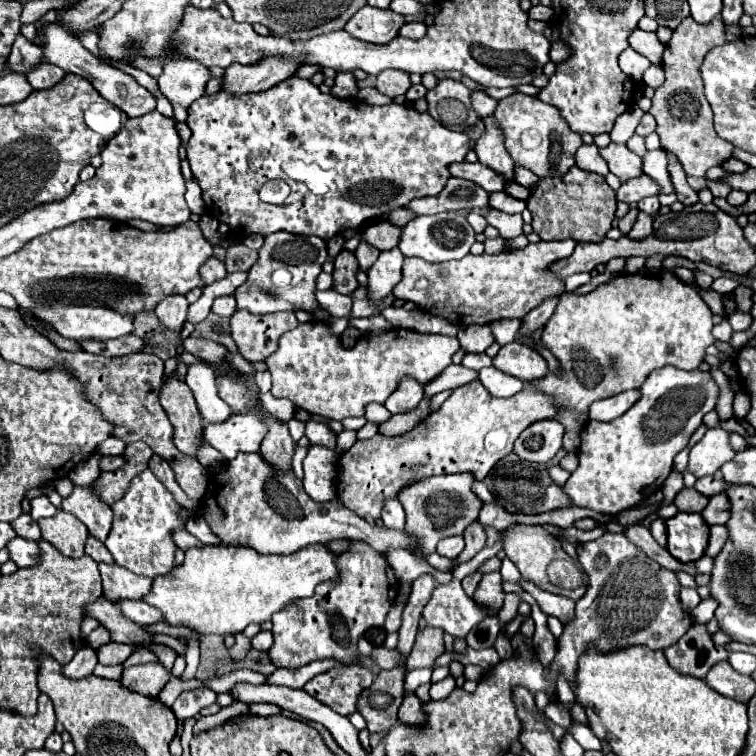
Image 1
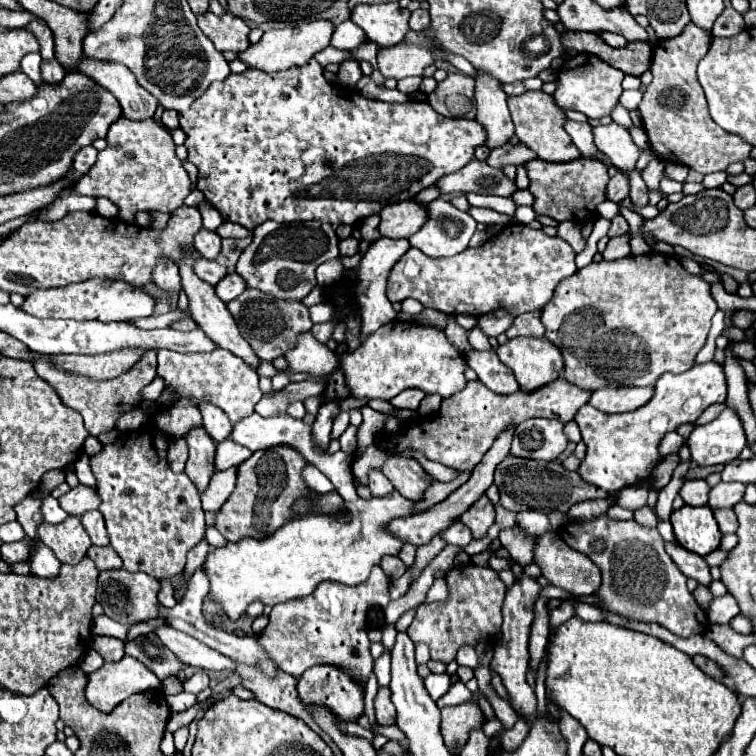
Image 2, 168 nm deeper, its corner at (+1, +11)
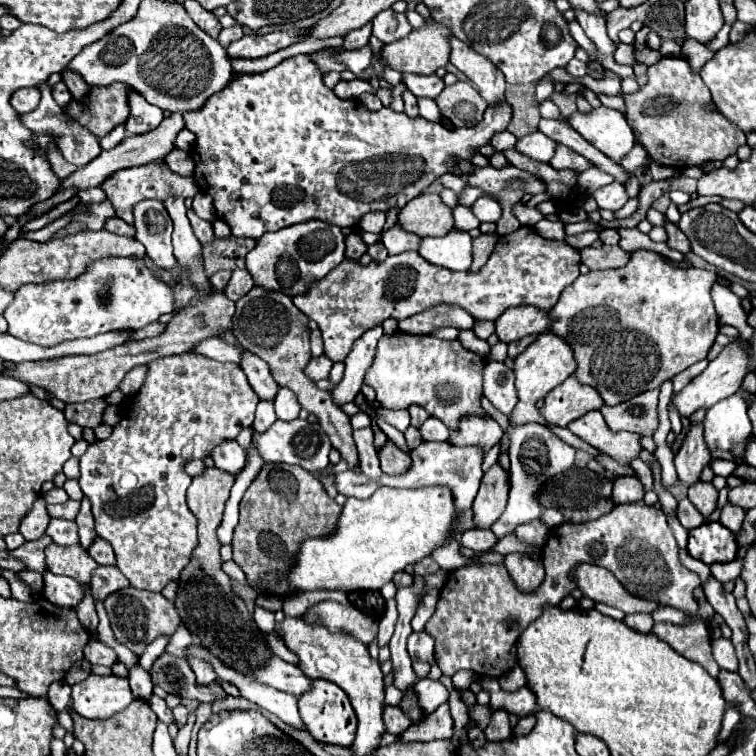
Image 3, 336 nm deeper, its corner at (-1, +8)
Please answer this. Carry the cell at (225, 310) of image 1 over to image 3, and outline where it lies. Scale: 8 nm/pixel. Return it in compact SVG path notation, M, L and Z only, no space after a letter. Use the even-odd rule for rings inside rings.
M235 270L233 272L233 276L231 276L231 280L229 280L229 284L225 286L225 296L229 298L229 300L233 300L233 302L237 302L241 296L245 296L251 288L255 286L255 282L253 282L253 278L249 276L249 272L247 270Z

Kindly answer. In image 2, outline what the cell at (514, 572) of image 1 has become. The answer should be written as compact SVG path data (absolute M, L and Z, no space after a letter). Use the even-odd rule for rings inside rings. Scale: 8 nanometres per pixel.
M457 521L457 523L453 523L449 529L443 531L443 539L445 539L447 543L453 543L453 545L459 545L459 547L465 547L465 545L471 543L473 535L471 535L471 531L469 531L461 521Z

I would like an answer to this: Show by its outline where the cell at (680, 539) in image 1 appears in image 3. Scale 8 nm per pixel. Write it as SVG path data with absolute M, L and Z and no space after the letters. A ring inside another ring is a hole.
M703 522L701 526L689 530L687 550L693 558L705 564L731 562L737 554L737 542L735 534L719 522Z

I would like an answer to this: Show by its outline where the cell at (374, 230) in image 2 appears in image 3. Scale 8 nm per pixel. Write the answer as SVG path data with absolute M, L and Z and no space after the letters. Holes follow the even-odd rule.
M371 212L371 216L363 216L359 226L361 226L365 232L381 234L381 232L383 232L383 226L385 226L385 212Z

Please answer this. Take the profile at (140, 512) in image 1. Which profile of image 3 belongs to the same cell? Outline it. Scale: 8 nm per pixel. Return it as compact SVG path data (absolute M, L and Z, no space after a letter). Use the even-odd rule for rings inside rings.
M201 354L193 356L165 356L147 364L149 376L141 390L129 396L123 420L115 426L107 440L95 442L81 456L81 490L89 496L95 516L97 536L105 538L117 556L119 570L135 588L161 592L169 582L177 580L183 568L189 564L193 550L197 548L197 518L185 502L185 492L191 484L191 476L183 472L185 462L193 458L205 458L213 444L225 438L237 438L237 434L253 424L259 396L247 382L241 366L233 362L209 360Z

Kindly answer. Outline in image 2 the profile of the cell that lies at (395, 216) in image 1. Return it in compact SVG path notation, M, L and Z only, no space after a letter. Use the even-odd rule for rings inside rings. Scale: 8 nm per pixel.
M434 184L428 188L423 189L419 194L415 195L414 199L417 199L417 201L423 205L426 205L437 199L439 195L440 191Z

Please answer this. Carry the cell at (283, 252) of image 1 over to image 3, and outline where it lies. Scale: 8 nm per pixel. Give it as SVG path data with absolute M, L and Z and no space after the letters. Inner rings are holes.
M309 220L281 228L277 232L265 232L247 254L247 270L253 276L255 284L273 290L285 292L289 296L305 294L317 280L327 276L329 270L339 266L345 260L345 236L339 226L331 226L323 220Z

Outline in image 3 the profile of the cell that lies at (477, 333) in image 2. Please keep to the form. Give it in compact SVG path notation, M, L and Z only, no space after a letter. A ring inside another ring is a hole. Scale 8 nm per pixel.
M475 322L473 332L475 332L475 336L477 336L477 338L487 340L487 338L495 332L495 324L493 324L493 322Z

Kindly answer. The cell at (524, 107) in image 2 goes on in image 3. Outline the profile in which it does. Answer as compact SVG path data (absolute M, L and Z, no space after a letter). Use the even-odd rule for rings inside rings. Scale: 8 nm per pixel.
M557 144L555 156L551 158L551 166L557 168L557 170L569 168L569 170L577 170L577 172L583 172L583 170L591 168L589 160L585 160L581 154L573 152L571 148L567 148L567 146L563 146L563 144Z

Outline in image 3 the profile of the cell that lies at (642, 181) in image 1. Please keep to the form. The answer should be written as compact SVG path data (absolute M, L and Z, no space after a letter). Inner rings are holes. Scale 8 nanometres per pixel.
M609 184L609 186L603 186L599 190L593 192L593 198L597 200L599 208L607 208L607 210L619 210L627 200L629 200L629 194L627 190L623 188L623 184Z

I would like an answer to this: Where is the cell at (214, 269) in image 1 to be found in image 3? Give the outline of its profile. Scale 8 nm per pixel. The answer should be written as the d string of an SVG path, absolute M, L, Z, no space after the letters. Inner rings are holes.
M187 210L187 218L191 220L191 226L193 226L193 232L195 232L197 240L199 240L201 244L211 244L213 238L215 238L215 234L213 234L213 224L201 220L193 210Z

